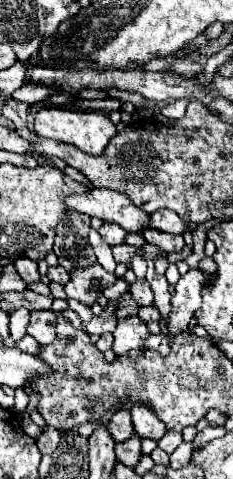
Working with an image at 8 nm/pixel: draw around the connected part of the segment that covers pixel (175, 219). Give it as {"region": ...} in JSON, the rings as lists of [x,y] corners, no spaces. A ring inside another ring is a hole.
{"region":[[[156,210],[148,216],[148,220],[152,220],[152,228],[160,230],[160,232],[172,232],[172,234],[182,234],[186,228],[194,230],[196,224],[182,220],[176,212],[172,210]]]}

